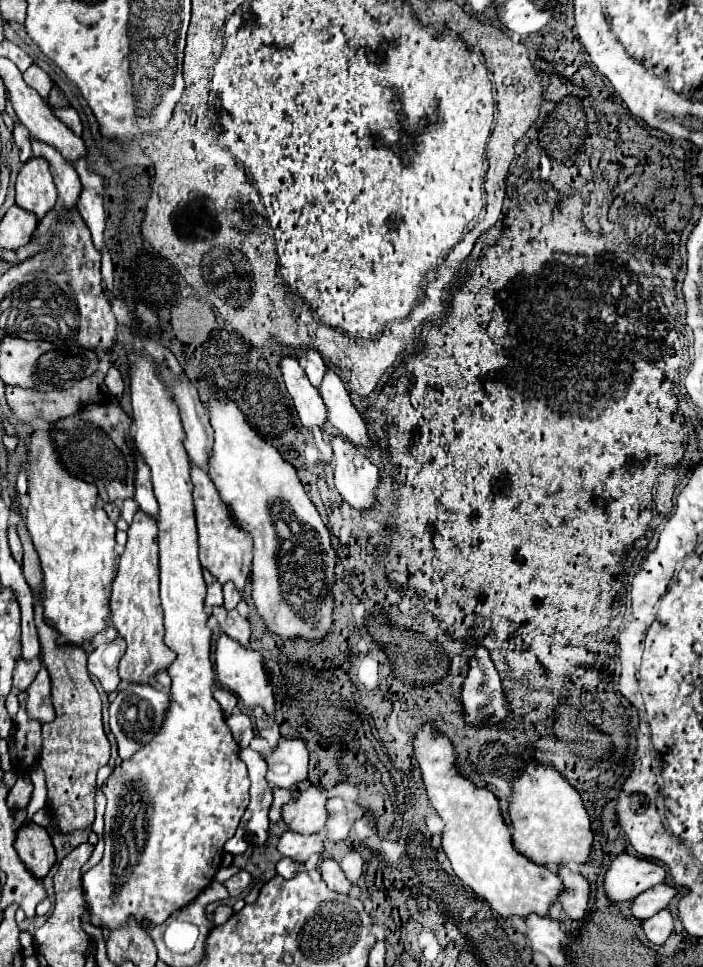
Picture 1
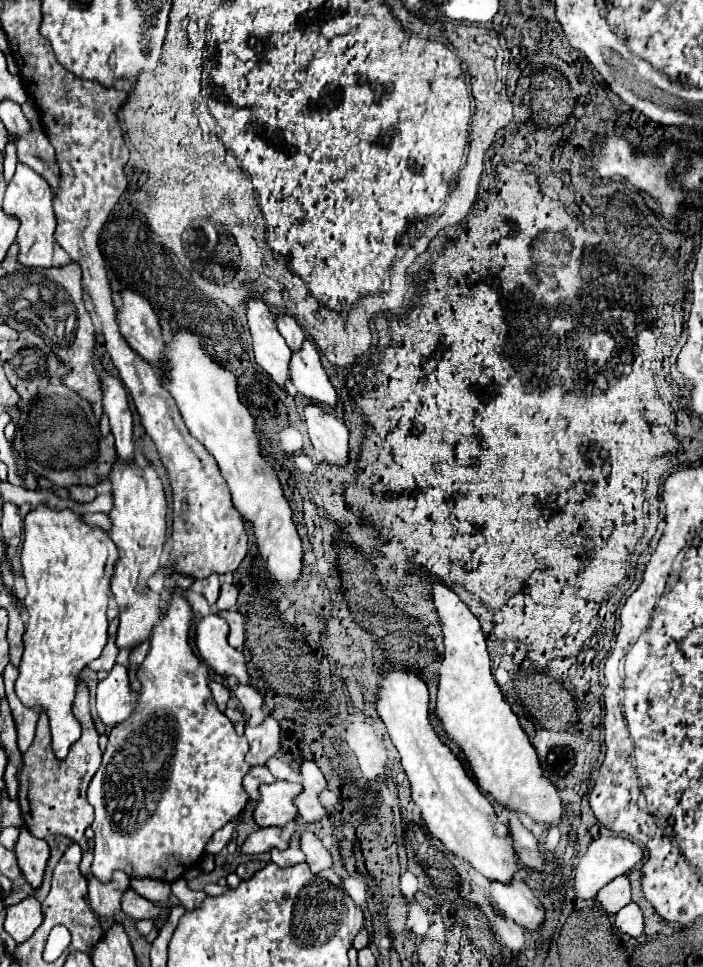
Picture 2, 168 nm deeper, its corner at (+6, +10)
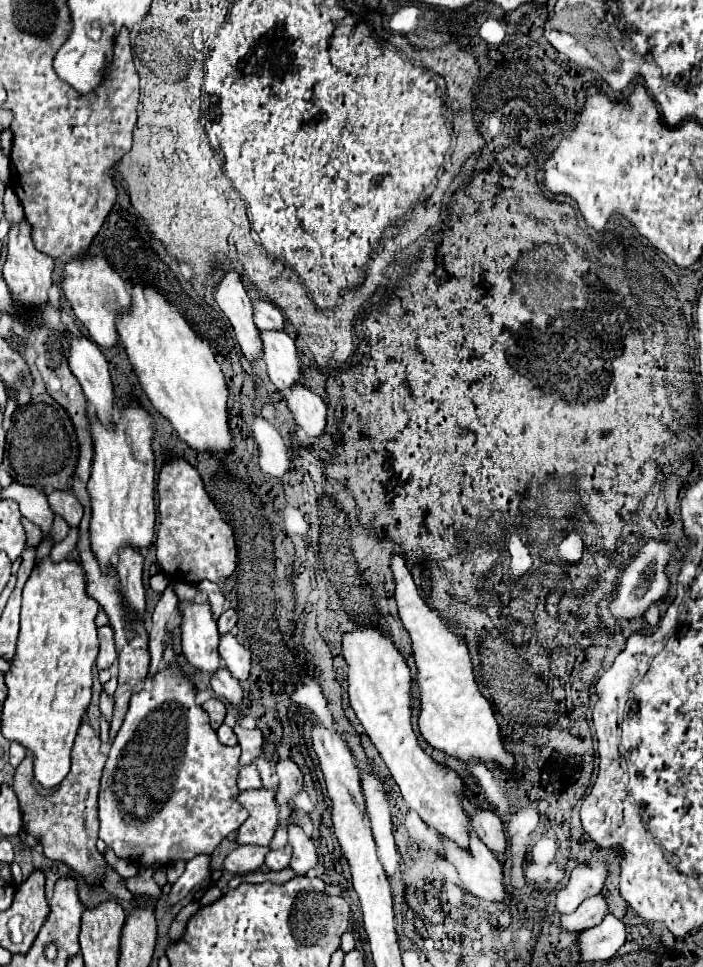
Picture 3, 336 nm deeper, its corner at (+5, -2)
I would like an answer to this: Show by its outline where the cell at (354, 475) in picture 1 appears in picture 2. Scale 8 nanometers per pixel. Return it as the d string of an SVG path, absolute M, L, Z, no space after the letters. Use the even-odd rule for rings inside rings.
M310 403L304 407L304 423L312 445L328 463L348 463L348 429L336 415L324 411L318 403Z

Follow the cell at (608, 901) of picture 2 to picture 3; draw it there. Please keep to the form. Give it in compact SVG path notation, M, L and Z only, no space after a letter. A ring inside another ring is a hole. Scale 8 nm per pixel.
M597 895L597 897L585 899L577 907L577 911L563 915L561 925L567 931L583 931L583 929L589 929L589 927L597 927L597 923L601 923L601 919L609 913L611 911L609 911L607 899L603 895Z

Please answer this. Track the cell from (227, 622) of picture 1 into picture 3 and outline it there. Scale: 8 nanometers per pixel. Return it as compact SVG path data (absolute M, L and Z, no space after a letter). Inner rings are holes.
M225 633L219 643L219 655L231 675L239 681L245 681L251 669L251 653L237 641L233 633Z

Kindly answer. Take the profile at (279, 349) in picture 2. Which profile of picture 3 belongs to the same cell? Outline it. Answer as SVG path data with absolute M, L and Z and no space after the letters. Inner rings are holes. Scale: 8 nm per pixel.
M229 271L215 287L215 299L235 329L235 337L249 363L261 361L261 337L253 319L253 303L239 275Z

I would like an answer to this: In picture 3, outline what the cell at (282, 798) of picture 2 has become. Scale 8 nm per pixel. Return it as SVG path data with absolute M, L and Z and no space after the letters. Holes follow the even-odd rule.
M243 791L239 793L237 801L249 811L249 819L239 827L237 843L269 845L279 825L279 807L275 791Z

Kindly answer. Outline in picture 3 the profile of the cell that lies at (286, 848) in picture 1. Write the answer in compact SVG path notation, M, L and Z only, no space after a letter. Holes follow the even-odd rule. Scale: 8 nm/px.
M239 845L231 855L225 859L225 869L235 875L245 875L259 871L265 863L265 855L271 851L271 847L259 847L259 845Z

